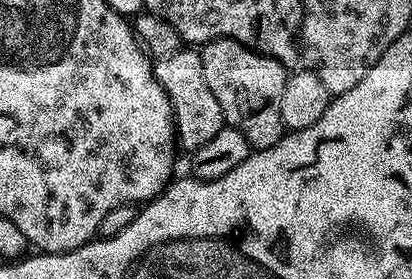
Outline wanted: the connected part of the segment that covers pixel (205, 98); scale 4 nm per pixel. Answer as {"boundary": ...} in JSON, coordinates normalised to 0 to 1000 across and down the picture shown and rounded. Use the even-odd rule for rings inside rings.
{"boundary":[[[442,176],[415,190],[415,204],[379,215],[371,226],[371,269],[410,351],[420,394],[425,498],[437,538],[442,527],[454,548],[478,545],[488,523],[502,516],[502,505],[512,505],[539,455],[549,452],[541,391],[532,362],[522,362],[522,333],[512,333],[512,315],[502,305],[502,276],[493,276],[485,179]]]}

